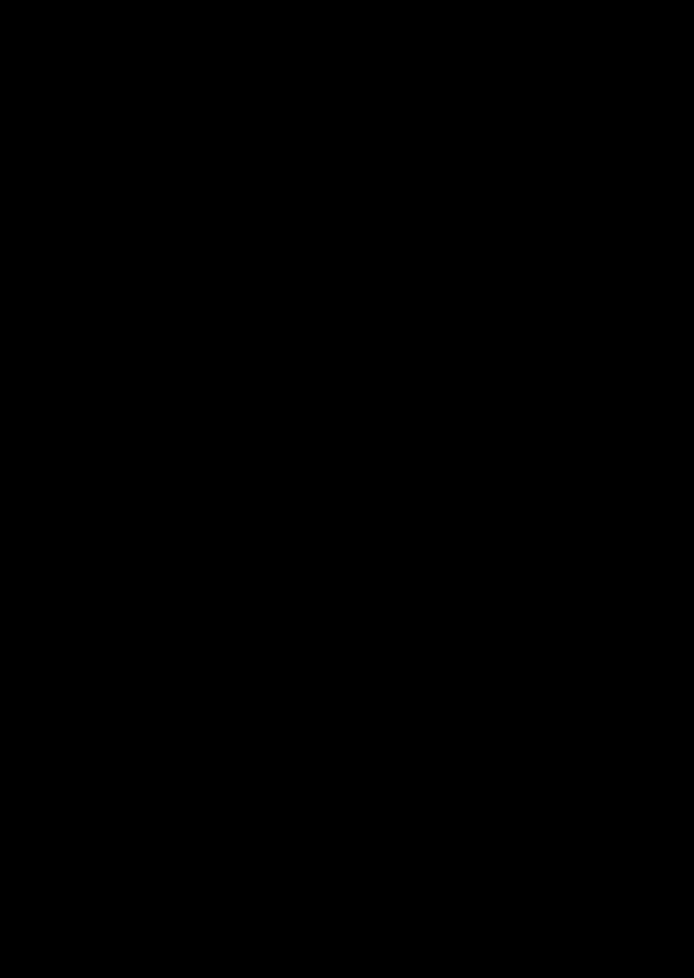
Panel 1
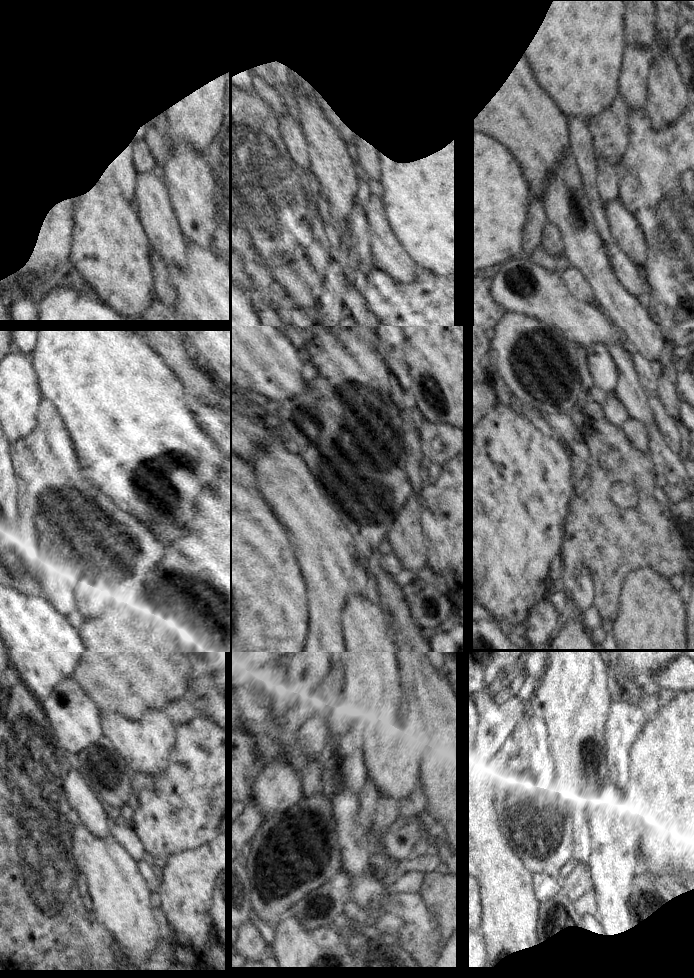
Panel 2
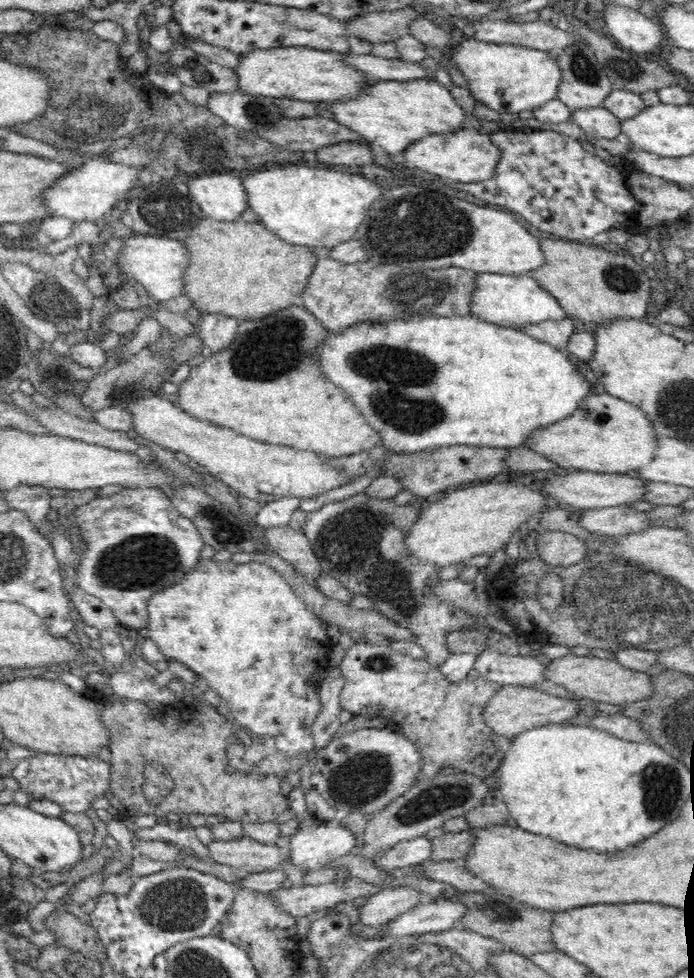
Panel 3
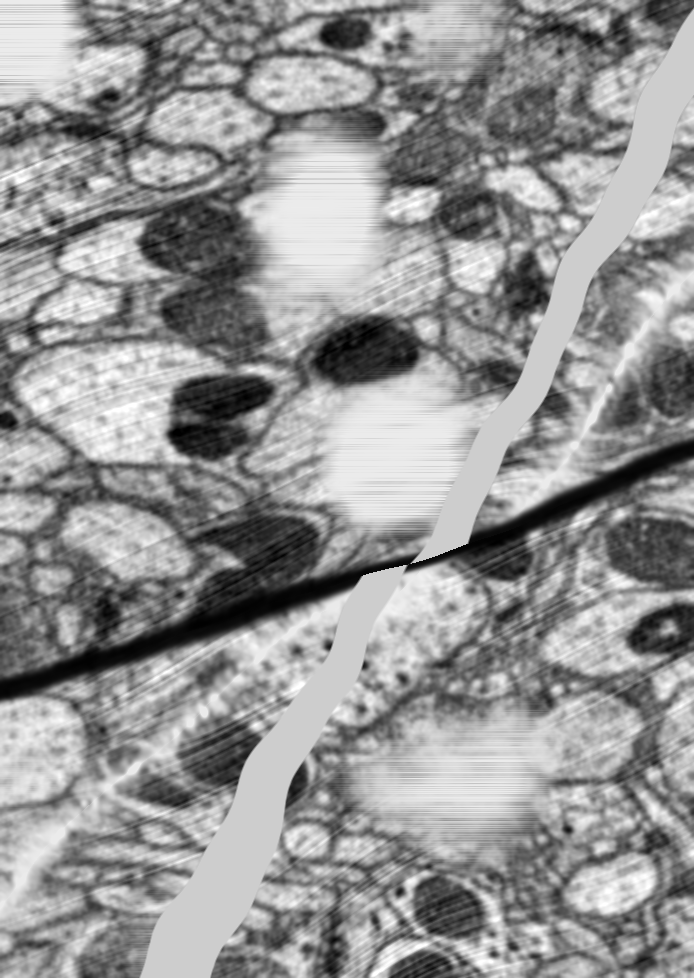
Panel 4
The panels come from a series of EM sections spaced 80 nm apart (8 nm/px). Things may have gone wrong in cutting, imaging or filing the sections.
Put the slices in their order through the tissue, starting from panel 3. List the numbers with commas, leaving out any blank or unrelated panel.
3, 4, 2

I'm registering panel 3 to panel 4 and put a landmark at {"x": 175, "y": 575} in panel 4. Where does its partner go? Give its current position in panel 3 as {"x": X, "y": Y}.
{"x": 445, "y": 552}

